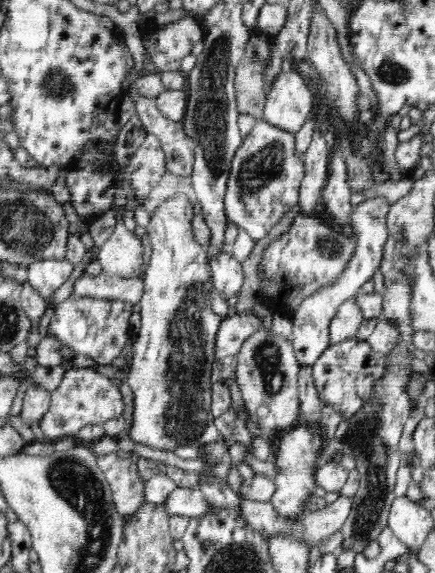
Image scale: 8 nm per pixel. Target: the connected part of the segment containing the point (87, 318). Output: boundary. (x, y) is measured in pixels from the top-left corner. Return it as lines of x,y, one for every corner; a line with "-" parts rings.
72,293
56,305
48,328
61,344
69,345
77,355
91,357
98,365
108,367
113,359
122,355
121,350
132,337
129,331
132,311
133,304
119,299
83,297

